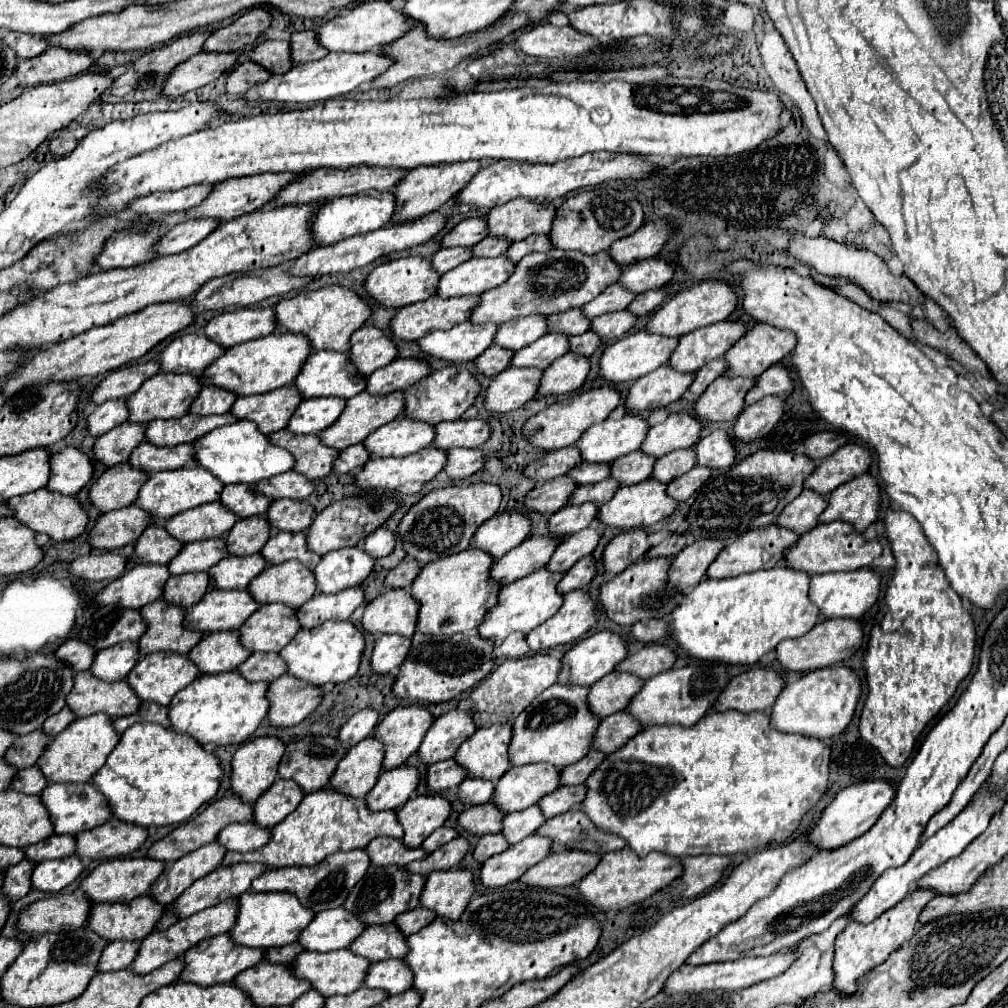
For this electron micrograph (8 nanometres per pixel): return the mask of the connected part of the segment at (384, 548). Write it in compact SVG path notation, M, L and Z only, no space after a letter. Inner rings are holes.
M377 528L375 532L371 532L365 540L363 540L363 552L367 552L371 558L383 558L387 556L395 546L395 538L391 534L391 530L387 528Z

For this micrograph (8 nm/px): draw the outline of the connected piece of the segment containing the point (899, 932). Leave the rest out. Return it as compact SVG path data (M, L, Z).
M917 888L915 892L907 894L897 906L889 908L879 918L875 918L871 924L855 924L855 920L849 922L849 926L835 940L833 988L837 988L839 992L855 992L857 978L861 978L865 972L869 972L871 968L885 962L893 950L897 950L903 942L907 942L915 934L915 926L919 922L919 912L933 898L935 898L935 892L931 892L927 888Z

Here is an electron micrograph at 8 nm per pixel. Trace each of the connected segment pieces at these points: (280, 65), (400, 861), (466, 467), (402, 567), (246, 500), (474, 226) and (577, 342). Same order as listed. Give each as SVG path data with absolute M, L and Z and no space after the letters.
M265 40L257 44L251 54L251 60L271 70L273 74L283 74L291 70L291 44L287 40Z
M387 836L371 840L371 844L367 844L365 852L373 866L389 866L389 864L407 866L407 864L411 864L415 860L423 860L427 856L425 850L421 850L421 848L409 850L401 844L401 840L387 838Z
M451 448L447 450L447 464L443 472L449 480L463 480L483 468L483 454L469 448Z
M403 560L397 568L393 568L385 578L385 588L409 588L415 580L419 564L415 560Z
M229 484L221 492L221 504L239 518L265 514L271 500L257 494L251 484Z
M465 218L449 234L443 236L441 248L465 246L471 248L487 236L487 224L483 218Z
M589 330L585 334L569 338L569 352L575 352L579 356L591 356L599 348L599 344L601 344L599 336L595 336L595 332Z

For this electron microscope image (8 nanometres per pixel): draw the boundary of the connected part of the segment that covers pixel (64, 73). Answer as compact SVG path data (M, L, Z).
M47 48L43 54L19 60L15 68L15 78L21 88L31 88L37 84L59 82L71 78L91 66L91 56L83 50L63 50L63 48Z

